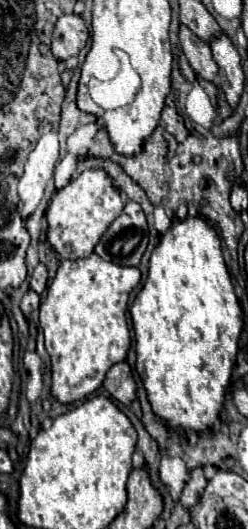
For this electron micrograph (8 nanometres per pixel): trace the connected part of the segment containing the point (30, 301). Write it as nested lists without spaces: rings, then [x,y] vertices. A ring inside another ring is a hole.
[[[30,289],[30,291],[24,295],[24,299],[22,299],[22,303],[20,303],[20,309],[22,309],[22,313],[28,317],[32,311],[38,309],[38,305],[40,305],[40,297]]]

